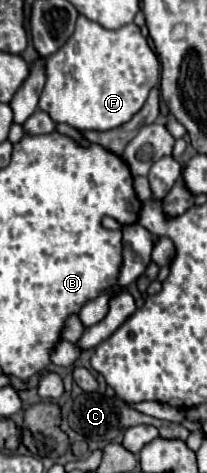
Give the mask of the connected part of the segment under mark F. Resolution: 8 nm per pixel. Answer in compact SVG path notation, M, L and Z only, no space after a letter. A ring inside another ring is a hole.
M79 16L73 36L59 48L59 52L45 60L45 66L47 80L39 98L39 108L47 112L55 122L65 122L77 130L111 130L131 120L131 116L145 104L149 90L159 82L161 72L157 56L147 46L147 40L141 36L135 24L109 30L85 16Z

